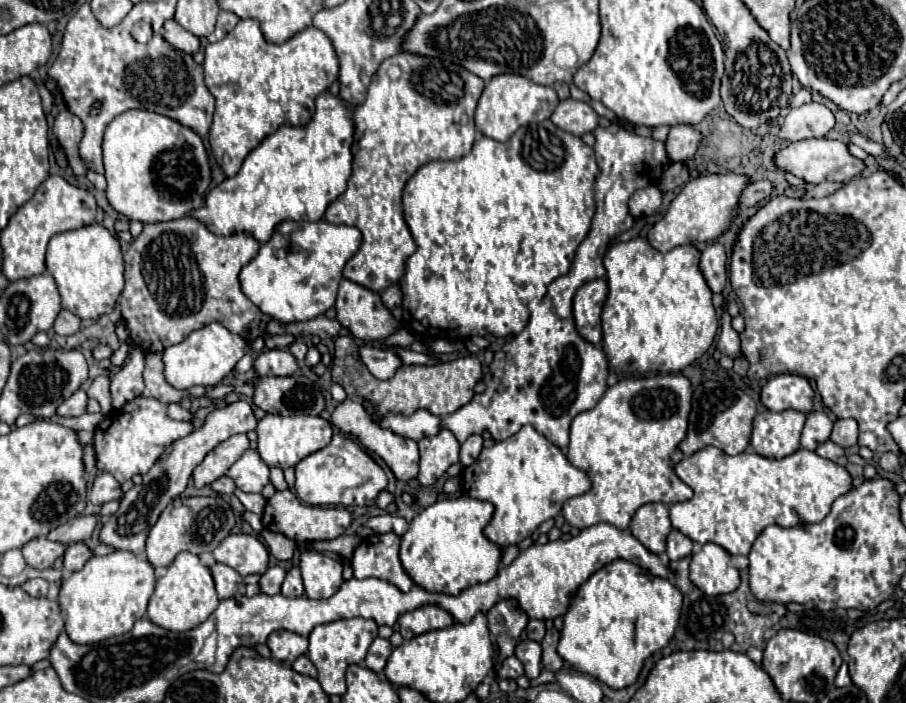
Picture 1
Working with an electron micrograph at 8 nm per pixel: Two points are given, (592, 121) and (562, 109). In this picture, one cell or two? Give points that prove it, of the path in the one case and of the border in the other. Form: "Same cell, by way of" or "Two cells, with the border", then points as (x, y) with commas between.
Same cell, by way of (585, 123), (574, 109)

